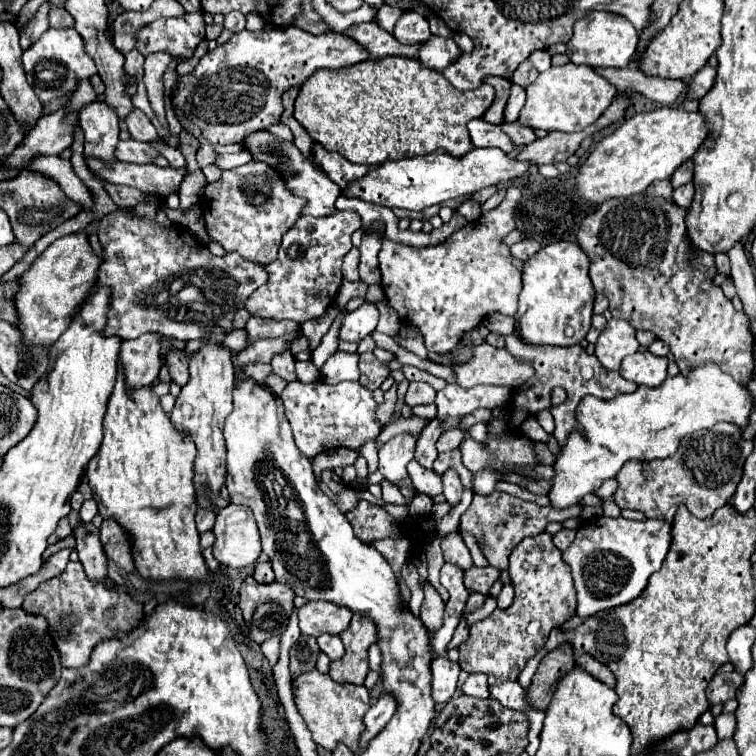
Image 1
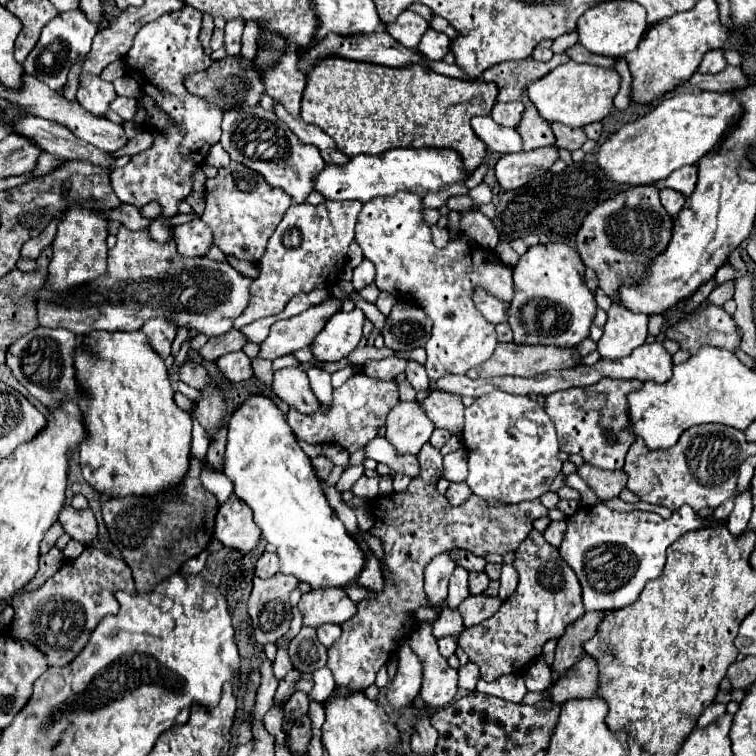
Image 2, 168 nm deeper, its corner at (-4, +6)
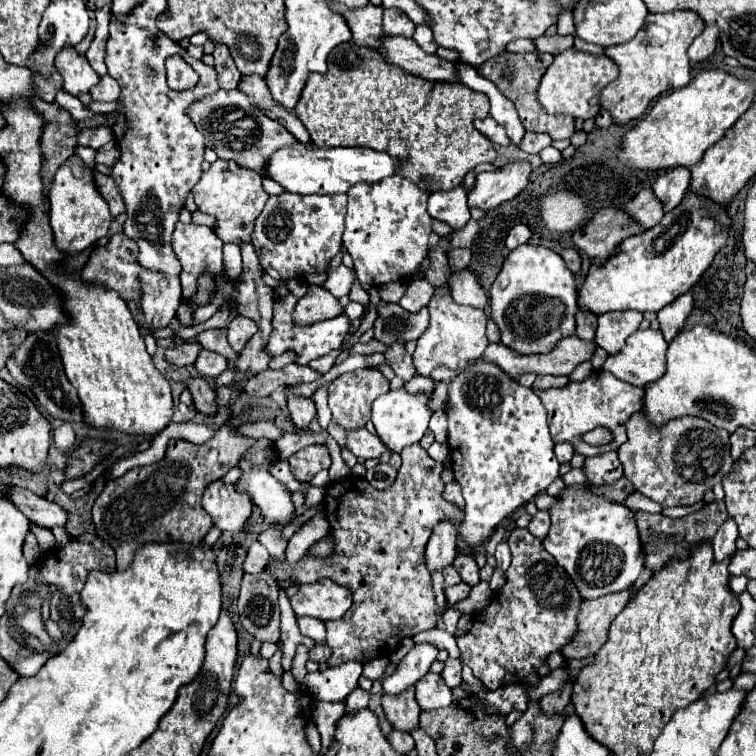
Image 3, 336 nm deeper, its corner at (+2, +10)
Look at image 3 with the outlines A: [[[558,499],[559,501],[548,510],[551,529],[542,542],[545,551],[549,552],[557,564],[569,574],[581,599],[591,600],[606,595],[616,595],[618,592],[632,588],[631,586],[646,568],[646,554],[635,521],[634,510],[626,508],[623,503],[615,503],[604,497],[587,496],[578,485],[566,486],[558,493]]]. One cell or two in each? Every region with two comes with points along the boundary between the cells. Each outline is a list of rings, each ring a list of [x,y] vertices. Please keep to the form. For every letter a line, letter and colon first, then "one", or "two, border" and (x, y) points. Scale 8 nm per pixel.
A: one

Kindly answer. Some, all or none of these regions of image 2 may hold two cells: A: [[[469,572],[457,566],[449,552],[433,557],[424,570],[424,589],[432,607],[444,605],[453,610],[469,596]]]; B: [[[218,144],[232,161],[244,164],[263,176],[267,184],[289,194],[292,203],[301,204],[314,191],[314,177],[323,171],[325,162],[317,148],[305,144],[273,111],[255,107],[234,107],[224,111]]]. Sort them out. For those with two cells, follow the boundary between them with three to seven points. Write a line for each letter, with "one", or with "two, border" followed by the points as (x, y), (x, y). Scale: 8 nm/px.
A: two, border (457, 566), (451, 572), (448, 579), (447, 595), (444, 604)
B: one

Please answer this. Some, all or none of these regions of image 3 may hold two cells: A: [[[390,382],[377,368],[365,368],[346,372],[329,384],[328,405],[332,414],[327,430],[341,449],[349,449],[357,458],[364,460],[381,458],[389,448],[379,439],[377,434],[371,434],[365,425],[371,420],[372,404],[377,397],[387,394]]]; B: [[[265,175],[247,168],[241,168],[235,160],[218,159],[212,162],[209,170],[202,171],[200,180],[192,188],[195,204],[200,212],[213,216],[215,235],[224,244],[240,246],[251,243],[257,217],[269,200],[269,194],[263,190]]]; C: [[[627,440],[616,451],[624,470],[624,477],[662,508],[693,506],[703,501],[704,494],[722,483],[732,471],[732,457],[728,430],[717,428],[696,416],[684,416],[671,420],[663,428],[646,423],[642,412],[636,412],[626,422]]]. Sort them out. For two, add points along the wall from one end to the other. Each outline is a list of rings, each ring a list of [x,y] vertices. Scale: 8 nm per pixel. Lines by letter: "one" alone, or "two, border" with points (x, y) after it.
A: two, border (331, 422), (343, 430), (356, 430), (359, 427), (364, 427)
B: one
C: one

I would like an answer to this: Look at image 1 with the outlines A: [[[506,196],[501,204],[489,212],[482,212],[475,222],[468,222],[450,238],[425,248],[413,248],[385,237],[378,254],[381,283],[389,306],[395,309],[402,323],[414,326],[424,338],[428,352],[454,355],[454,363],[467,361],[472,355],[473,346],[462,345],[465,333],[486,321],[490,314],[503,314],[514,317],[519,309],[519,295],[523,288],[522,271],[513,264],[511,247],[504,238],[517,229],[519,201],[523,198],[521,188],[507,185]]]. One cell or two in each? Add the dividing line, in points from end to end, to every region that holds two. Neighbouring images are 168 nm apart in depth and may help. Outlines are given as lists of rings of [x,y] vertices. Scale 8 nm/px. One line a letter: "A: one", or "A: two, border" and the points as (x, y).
A: one

